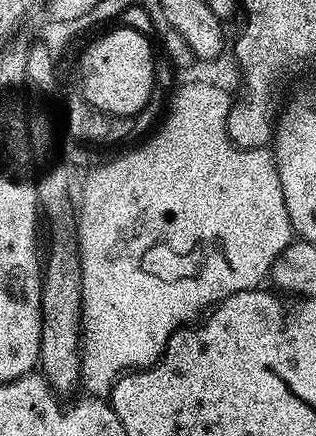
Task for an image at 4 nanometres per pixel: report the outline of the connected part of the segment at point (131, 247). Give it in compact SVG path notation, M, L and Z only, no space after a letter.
M188 81L176 94L172 97L172 106L168 109L168 114L164 117L164 122L160 125L160 130L149 139L145 145L140 145L137 149L132 149L129 153L124 153L121 157L116 157L113 161L108 161L105 165L100 165L88 178L84 181L84 186L79 186L78 189L78 220L76 223L76 234L80 237L80 262L82 263L82 319L80 324L82 326L82 336L80 338L80 348L82 350L82 375L80 380L83 388L89 389L91 396L96 399L104 399L112 392L112 388L116 386L116 381L119 377L123 377L125 373L139 371L148 368L149 365L156 364L161 357L164 356L164 348L168 346L168 340L176 334L177 329L183 329L189 323L195 322L205 311L211 310L213 307L220 304L220 302L227 299L230 295L241 293L247 289L255 289L261 284L260 281L269 276L272 270L272 263L278 257L283 249L287 249L289 245L293 244L294 234L292 232L292 224L288 219L288 212L286 211L285 200L282 199L281 183L278 179L276 171L276 159L271 148L265 147L262 149L239 149L230 139L228 134L228 116L234 104L233 98L228 98L228 93L220 85L211 85L208 81Z

